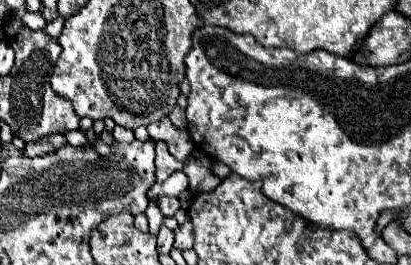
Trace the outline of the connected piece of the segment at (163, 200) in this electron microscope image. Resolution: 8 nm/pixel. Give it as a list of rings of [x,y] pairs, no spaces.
[[[158,196],[156,204],[164,216],[174,216],[174,212],[180,208],[180,202],[172,196]]]

